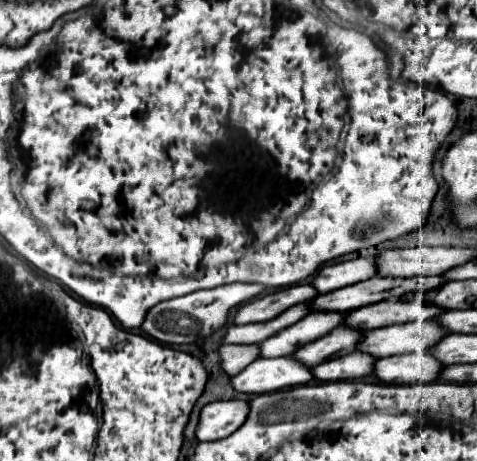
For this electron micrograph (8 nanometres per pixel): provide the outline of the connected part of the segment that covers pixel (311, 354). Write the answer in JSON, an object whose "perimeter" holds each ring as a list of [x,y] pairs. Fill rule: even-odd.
{"perimeter":[[[339,327],[339,329],[329,331],[327,335],[315,339],[315,341],[299,347],[299,351],[295,351],[291,357],[297,359],[299,363],[303,363],[305,367],[315,367],[327,359],[337,357],[337,355],[351,353],[361,335],[363,335],[361,331]]]}

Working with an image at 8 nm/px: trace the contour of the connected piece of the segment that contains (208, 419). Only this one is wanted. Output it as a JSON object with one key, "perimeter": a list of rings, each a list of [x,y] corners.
{"perimeter":[[[215,401],[203,407],[195,431],[197,441],[217,441],[229,437],[247,419],[247,401]]]}

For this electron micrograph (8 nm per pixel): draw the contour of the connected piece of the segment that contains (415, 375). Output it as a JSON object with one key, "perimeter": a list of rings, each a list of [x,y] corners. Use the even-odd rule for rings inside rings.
{"perimeter":[[[429,353],[391,355],[375,361],[373,377],[383,383],[429,383],[437,379],[441,367]]]}

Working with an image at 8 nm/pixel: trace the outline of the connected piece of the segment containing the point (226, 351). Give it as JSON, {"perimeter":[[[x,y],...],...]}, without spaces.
{"perimeter":[[[221,345],[219,347],[219,363],[229,377],[241,373],[257,357],[259,357],[257,345]]]}

